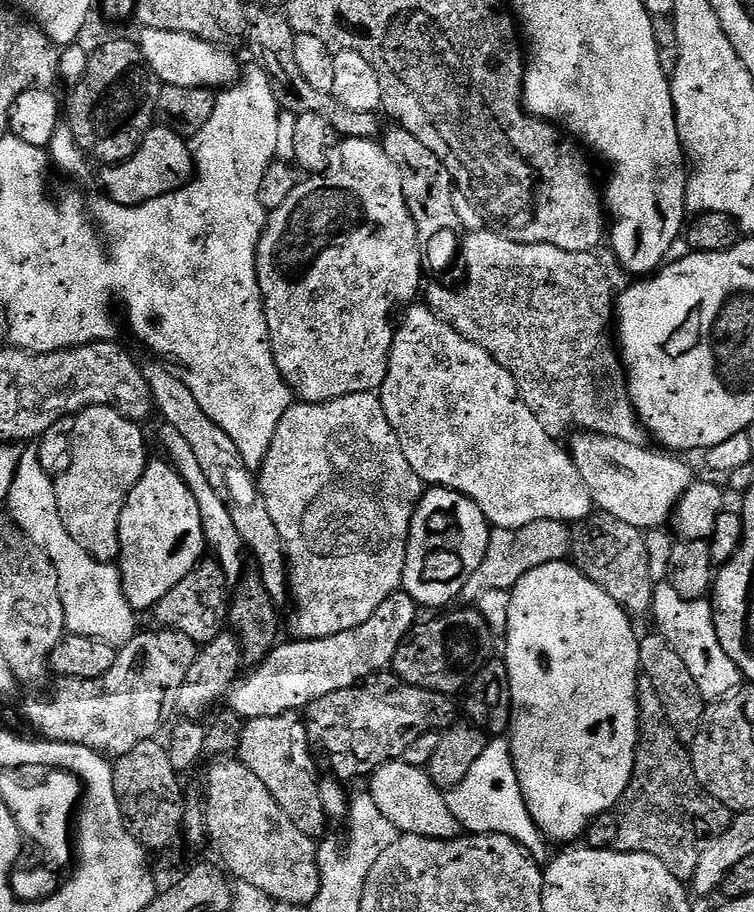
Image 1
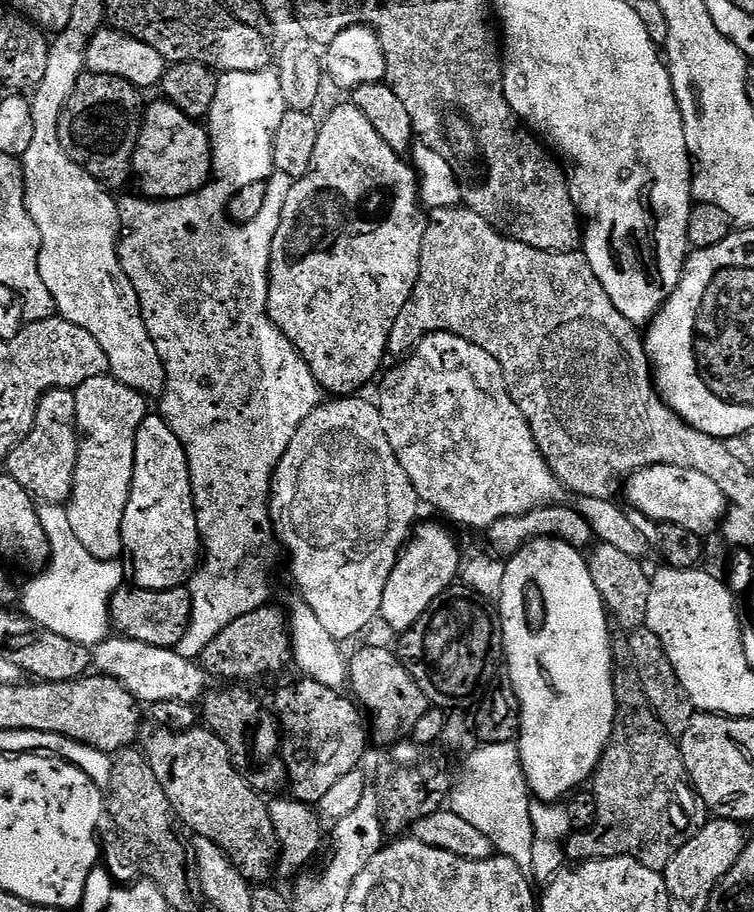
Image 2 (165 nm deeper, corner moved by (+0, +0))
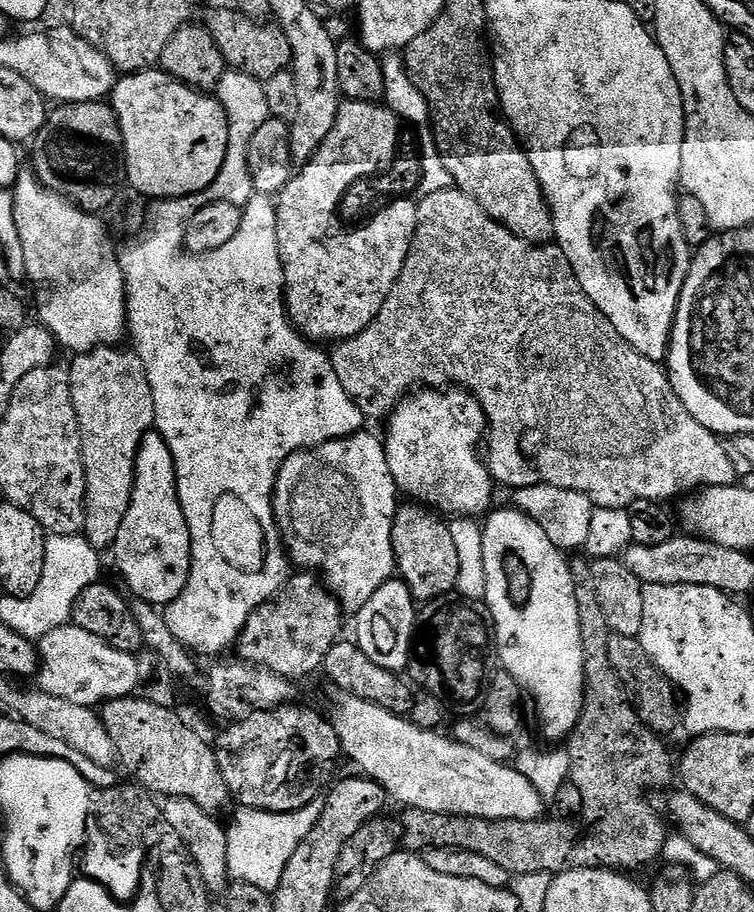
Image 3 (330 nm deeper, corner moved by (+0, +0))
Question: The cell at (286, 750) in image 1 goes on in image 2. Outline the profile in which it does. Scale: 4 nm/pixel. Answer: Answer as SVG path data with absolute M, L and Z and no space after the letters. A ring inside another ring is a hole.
M220 692L211 696L202 704L203 723L226 744L233 765L242 778L260 794L283 789L288 782L288 769L282 759L282 733L275 715L265 705L264 709L256 704L248 692Z

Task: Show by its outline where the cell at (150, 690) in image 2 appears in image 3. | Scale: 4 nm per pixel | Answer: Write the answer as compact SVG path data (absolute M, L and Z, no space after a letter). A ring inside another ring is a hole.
M71 622L41 637L38 651L38 686L46 694L54 694L54 698L66 698L79 706L95 709L105 701L131 697L139 689L140 666L133 653L118 650Z

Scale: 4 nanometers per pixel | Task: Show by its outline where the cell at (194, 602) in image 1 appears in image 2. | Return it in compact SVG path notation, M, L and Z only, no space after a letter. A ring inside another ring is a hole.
M123 586L117 589L109 602L111 627L123 639L146 642L150 646L175 649L186 634L192 621L192 595L187 587L171 588L161 592L148 592L145 588Z

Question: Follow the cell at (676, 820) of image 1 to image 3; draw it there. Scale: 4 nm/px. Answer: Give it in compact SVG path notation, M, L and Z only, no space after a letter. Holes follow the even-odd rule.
M575 558L571 561L572 577L576 583L576 597L578 598L578 618L582 626L582 646L584 647L584 705L582 706L582 714L580 721L572 735L566 741L566 749L570 756L570 781L574 786L578 786L582 790L582 806L584 807L582 815L578 822L565 822L560 818L541 818L539 820L483 820L482 818L470 818L469 816L451 816L450 814L438 814L430 810L418 810L417 808L404 808L404 824L402 820L402 844L407 851L417 854L423 854L432 848L453 848L454 850L466 850L470 854L482 854L482 858L490 858L490 862L495 862L496 865L502 866L502 870L506 870L509 877L520 875L543 876L545 874L554 877L563 872L570 870L582 870L583 868L606 868L609 870L619 870L624 874L636 874L639 868L644 868L647 864L652 864L664 852L664 843L668 840L668 828L665 817L656 813L656 808L647 800L644 795L647 792L656 792L659 788L664 788L672 780L672 772L674 776L674 760L672 764L672 756L668 753L668 748L663 744L661 737L657 733L651 732L644 723L642 718L636 712L636 708L632 705L628 698L627 692L624 691L624 686L621 684L618 674L614 670L614 666L610 666L610 638L614 635L608 629L606 622L606 614L602 614L602 602L598 602L598 590L594 590L594 578L592 577L591 563L585 558Z

